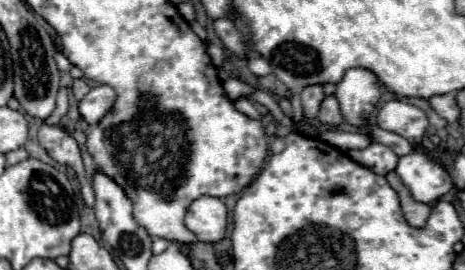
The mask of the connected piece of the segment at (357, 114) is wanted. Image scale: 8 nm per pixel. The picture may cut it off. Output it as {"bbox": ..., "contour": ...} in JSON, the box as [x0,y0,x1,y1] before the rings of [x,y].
{"bbox":[335,68,385,126],"contour":[[[365,68],[347,70],[335,90],[343,118],[349,124],[363,126],[365,116],[369,116],[375,110],[383,90],[385,90],[383,84],[371,70]]]}

